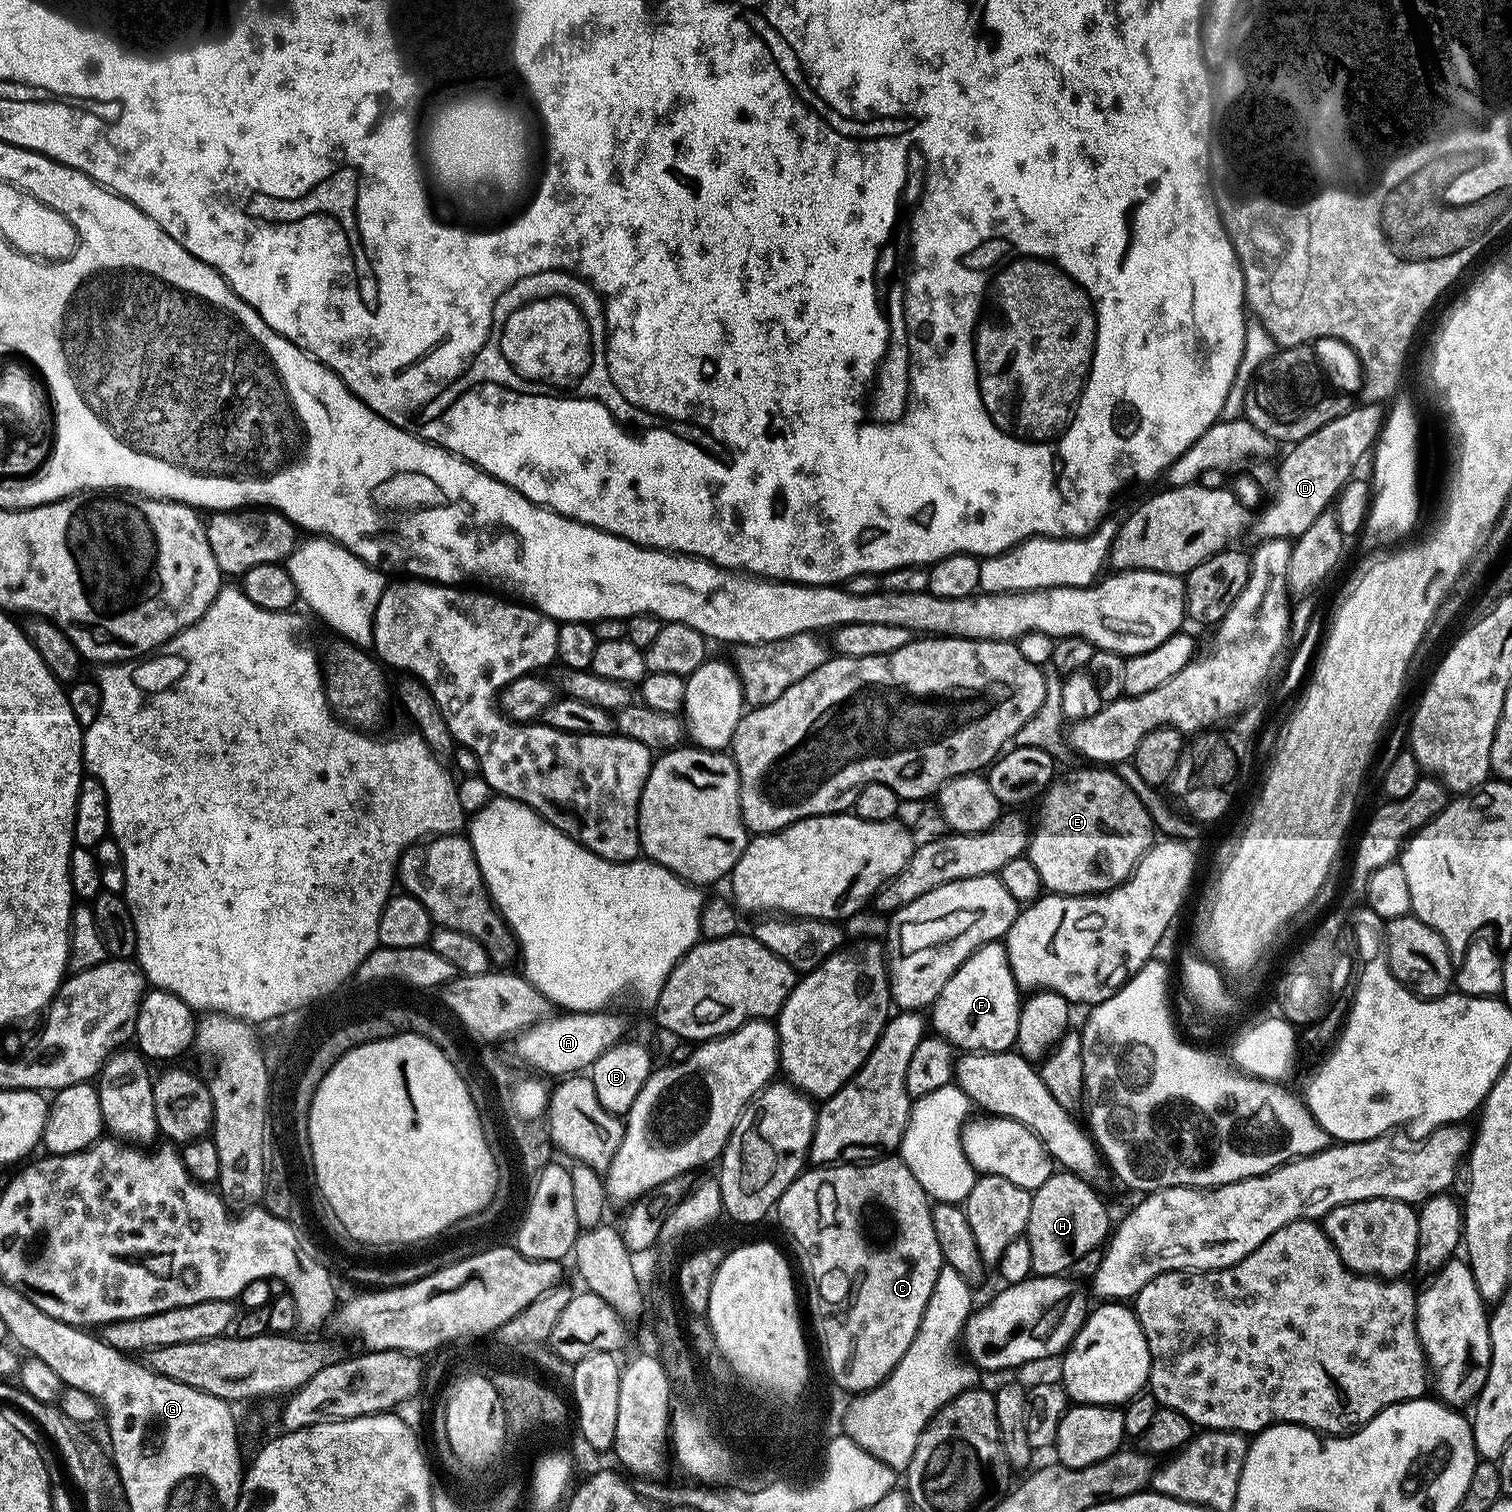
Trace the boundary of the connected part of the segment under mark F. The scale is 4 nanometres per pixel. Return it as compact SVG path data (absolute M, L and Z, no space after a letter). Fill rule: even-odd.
M993 942L984 944L970 958L966 958L966 962L962 962L962 966L950 978L950 982L946 982L946 986L942 986L942 994L938 994L938 998L930 1006L932 1012L932 1020L930 1016L930 1024L934 1027L935 1035L940 1036L943 1040L949 1040L952 1047L964 1052L1007 1052L1015 1045L1016 1035L1018 1034L1018 1018L1020 1017L1020 1006L1022 1003L1022 989L1017 984L1014 974L1010 970L1010 962L1008 961L1008 952L1004 949L1003 943Z

